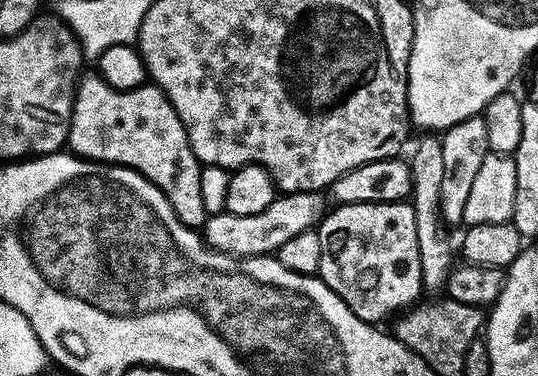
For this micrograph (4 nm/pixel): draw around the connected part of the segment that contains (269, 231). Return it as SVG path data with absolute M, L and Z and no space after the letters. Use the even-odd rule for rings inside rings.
M321 193L287 194L279 196L268 212L260 216L232 216L228 213L207 217L204 227L204 241L212 250L233 258L265 258L277 255L288 240L315 229L324 217Z

